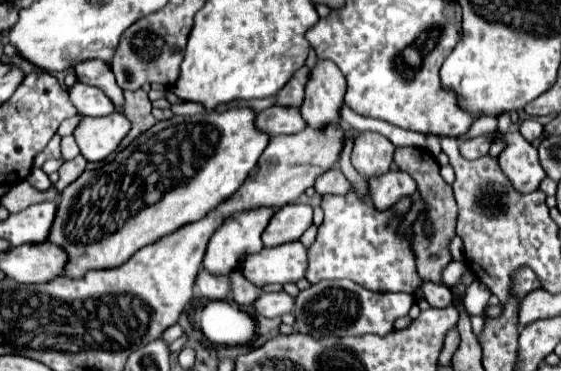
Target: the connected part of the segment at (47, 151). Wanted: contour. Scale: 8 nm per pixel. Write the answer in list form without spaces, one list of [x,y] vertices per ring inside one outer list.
[[[55,135],[49,143],[47,143],[47,147],[35,157],[35,167],[43,167],[43,163],[47,161],[47,159],[61,159],[61,149],[59,149],[59,141],[61,141],[61,137],[59,135]]]

